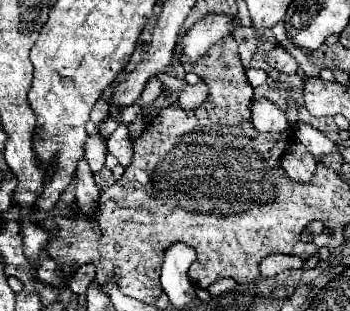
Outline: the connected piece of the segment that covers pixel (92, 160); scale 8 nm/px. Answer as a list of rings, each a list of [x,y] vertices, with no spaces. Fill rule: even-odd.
[[[97,133],[95,137],[89,137],[87,143],[85,143],[85,159],[87,159],[91,171],[101,171],[103,169],[105,155],[107,155],[107,149],[105,149],[105,143],[103,143],[101,135]]]

